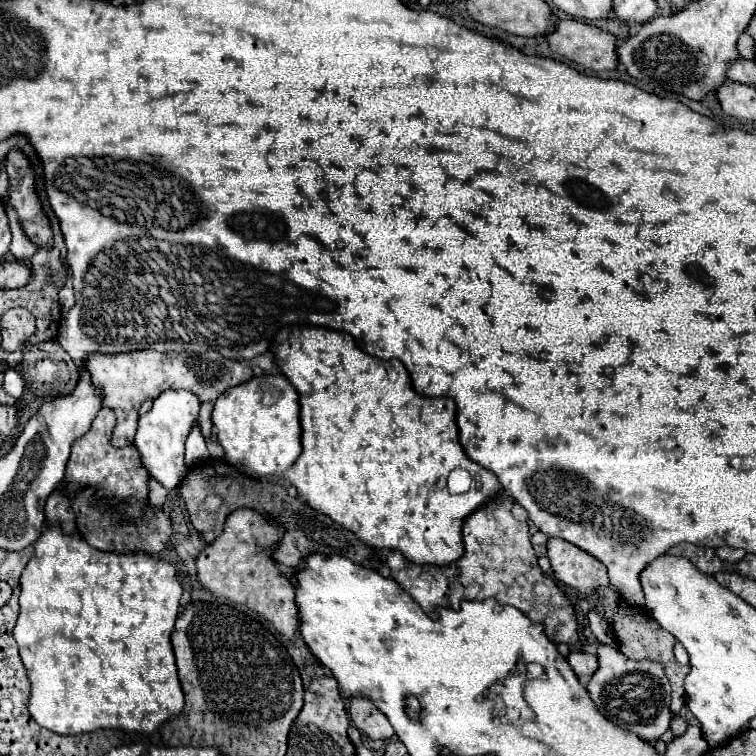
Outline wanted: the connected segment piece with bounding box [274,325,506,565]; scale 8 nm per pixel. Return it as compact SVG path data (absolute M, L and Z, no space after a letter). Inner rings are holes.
M308 325L308 327L284 327L274 341L274 353L276 353L276 361L278 361L280 369L284 371L284 375L290 379L290 383L300 393L302 453L296 459L296 463L284 473L284 479L288 479L292 485L296 485L298 493L308 501L308 505L312 509L316 509L316 511L328 515L330 519L334 519L336 523L348 527L352 533L356 533L356 537L360 537L360 541L364 541L364 545L368 545L372 549L400 551L408 561L422 563L422 565L430 565L430 563L432 565L450 565L450 563L458 561L464 553L464 541L462 541L462 525L464 523L462 521L466 521L468 515L472 515L474 511L478 511L486 503L494 501L498 495L506 495L506 491L494 473L490 473L488 469L484 469L484 467L476 465L472 459L468 459L464 449L460 447L458 427L456 427L456 403L448 397L418 395L412 389L410 375L408 375L406 367L398 359L394 359L394 367L392 367L388 361L382 361L382 359L376 359L376 357L364 353L348 333L340 333L334 329L322 329L322 327L312 327L312 325ZM456 467L464 467L472 475L472 489L464 495L452 495L448 491L446 483L438 483L438 479L446 481L448 473Z

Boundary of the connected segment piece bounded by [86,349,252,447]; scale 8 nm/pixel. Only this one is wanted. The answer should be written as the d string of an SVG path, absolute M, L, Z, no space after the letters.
M130 351L116 355L92 353L86 361L86 367L92 375L92 381L104 389L104 405L116 411L118 423L112 435L114 447L126 447L134 443L134 429L138 423L138 409L146 399L156 399L164 389L186 387L184 377L200 377L200 401L216 401L226 389L250 381L252 369L246 363L236 363L232 359L220 357L216 351L206 351L202 355L184 353L184 355L164 355L158 351Z

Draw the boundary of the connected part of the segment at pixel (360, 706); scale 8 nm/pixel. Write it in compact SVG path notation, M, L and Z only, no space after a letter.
M366 697L350 699L350 719L364 735L368 735L374 741L378 741L378 739L386 741L394 735L390 721Z

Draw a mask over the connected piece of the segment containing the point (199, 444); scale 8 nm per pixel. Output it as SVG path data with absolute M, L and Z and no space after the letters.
M194 423L190 429L190 435L186 439L186 465L196 465L200 461L208 459L208 449L206 449L206 441L204 435L200 431L200 425Z

